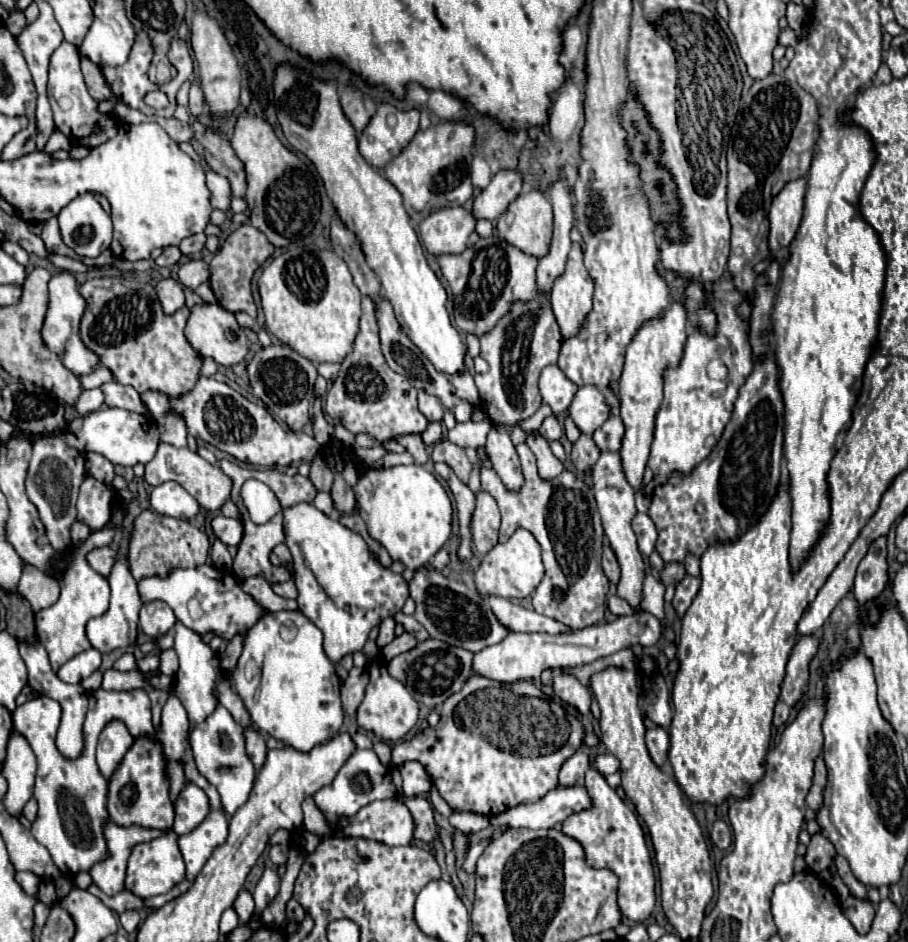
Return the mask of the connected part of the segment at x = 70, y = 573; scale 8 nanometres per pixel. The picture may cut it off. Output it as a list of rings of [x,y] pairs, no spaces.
[[[117,497],[113,499],[113,511],[111,513],[113,513],[111,521],[103,529],[91,533],[87,537],[87,541],[83,543],[83,547],[75,549],[75,559],[71,559],[71,567],[67,567],[67,575],[63,575],[63,579],[59,581],[59,585],[61,585],[59,601],[35,615],[39,641],[45,645],[47,653],[49,653],[49,661],[51,661],[53,671],[57,671],[67,659],[71,659],[79,651],[89,649],[89,641],[87,641],[87,635],[85,635],[85,625],[87,625],[89,619],[101,617],[109,609],[109,581],[103,575],[99,575],[99,573],[95,573],[91,569],[85,555],[95,547],[109,545],[113,541],[113,537],[115,537],[115,531],[117,531],[115,525],[123,523],[125,505]]]

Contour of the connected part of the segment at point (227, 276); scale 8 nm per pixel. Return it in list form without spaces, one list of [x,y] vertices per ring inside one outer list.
[[[243,223],[239,229],[235,229],[225,239],[225,243],[219,247],[215,257],[211,259],[211,281],[209,283],[217,297],[217,303],[231,313],[245,311],[255,319],[257,307],[255,307],[253,295],[251,295],[251,279],[255,275],[255,269],[259,269],[259,265],[263,265],[273,255],[273,251],[275,251],[275,247],[271,243],[267,245],[267,237],[253,225]]]

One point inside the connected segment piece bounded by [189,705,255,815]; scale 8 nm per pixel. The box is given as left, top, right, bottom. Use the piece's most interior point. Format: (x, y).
(226, 765)

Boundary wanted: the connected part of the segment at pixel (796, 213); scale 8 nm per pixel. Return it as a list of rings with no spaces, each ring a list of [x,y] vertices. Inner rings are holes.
[[[799,177],[787,181],[785,187],[775,195],[771,211],[769,211],[769,249],[775,253],[779,247],[789,247],[791,239],[801,221],[803,213],[803,195],[805,195],[807,179]]]

